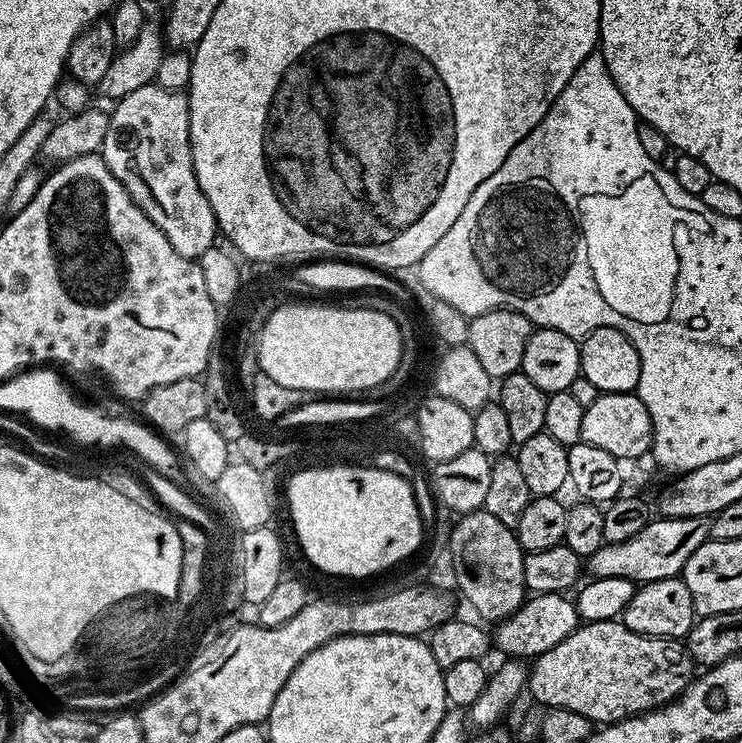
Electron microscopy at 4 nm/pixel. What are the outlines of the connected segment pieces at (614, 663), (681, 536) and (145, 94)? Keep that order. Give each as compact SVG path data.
M619 619L581 623L554 650L535 657L528 668L527 691L545 709L565 708L586 714L597 725L607 726L629 716L638 716L644 702L632 698L628 690L628 646L636 642L636 632Z
M653 518L634 538L626 542L603 544L593 555L587 557L586 568L597 580L602 578L626 578L637 585L649 584L662 578L680 576L686 562L698 546L702 546L712 535L712 521L702 518Z
M151 82L139 86L120 100L115 101L108 121L110 130L106 130L106 138L102 155L110 174L122 182L122 186L130 194L130 198L166 234L170 246L182 254L182 258L199 261L206 250L214 247L218 240L216 215L202 190L198 186L198 178L194 174L192 165L192 151L190 150L190 110L188 98L183 91L171 92L158 83Z

